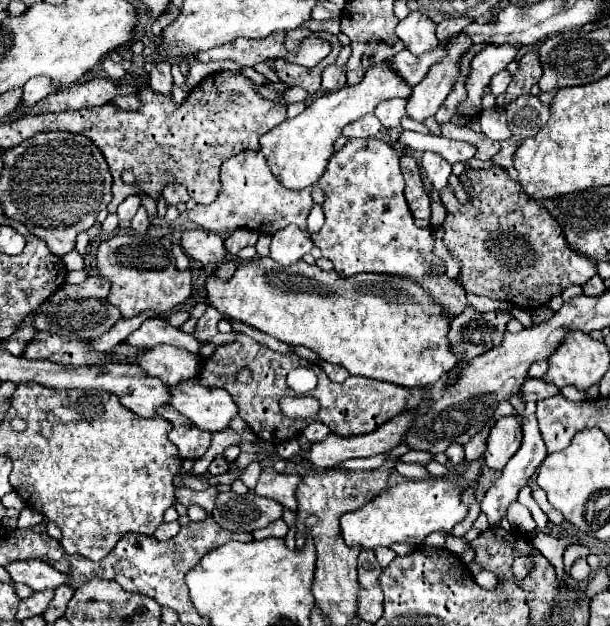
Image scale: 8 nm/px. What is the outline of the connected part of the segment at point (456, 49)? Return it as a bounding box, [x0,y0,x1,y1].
[407,32,471,122]

